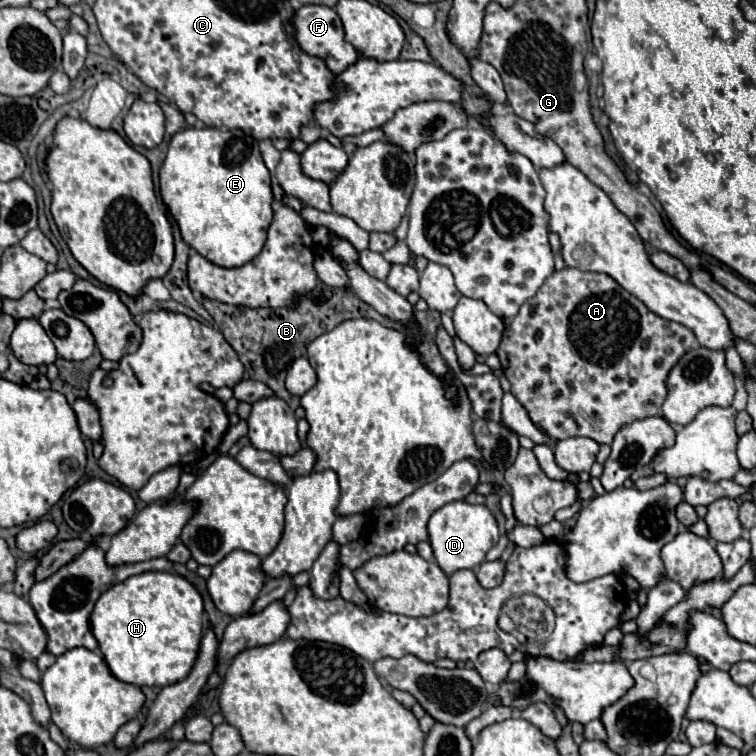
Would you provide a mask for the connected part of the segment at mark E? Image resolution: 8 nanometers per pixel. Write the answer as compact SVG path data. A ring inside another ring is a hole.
M185 128L179 130L169 144L165 162L159 172L159 192L171 216L179 224L183 240L203 258L217 266L235 268L253 260L267 238L267 228L273 218L271 176L259 154L257 140L243 130L219 128Z

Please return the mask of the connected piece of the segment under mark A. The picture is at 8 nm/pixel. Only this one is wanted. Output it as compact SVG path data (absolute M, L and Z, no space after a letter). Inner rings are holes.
M563 268L553 272L537 290L537 296L529 298L507 324L497 356L503 374L511 382L511 394L523 404L533 424L543 428L551 438L585 436L597 440L597 444L611 444L621 426L661 414L661 404L667 396L665 378L693 342L695 336L689 328L655 316L611 276Z

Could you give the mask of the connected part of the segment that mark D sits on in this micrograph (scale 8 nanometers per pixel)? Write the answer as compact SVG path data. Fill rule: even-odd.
M465 500L449 502L429 518L429 542L437 564L451 576L457 570L475 568L485 560L485 554L499 542L497 520L487 506L475 506Z

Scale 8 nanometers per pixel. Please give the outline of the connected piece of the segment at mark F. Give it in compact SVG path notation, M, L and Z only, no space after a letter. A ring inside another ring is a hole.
M301 6L301 8L293 10L291 24L295 28L295 42L299 44L299 48L309 56L323 58L331 72L343 72L349 64L353 64L359 58L357 50L345 42L341 20L333 8L329 8L329 6Z

